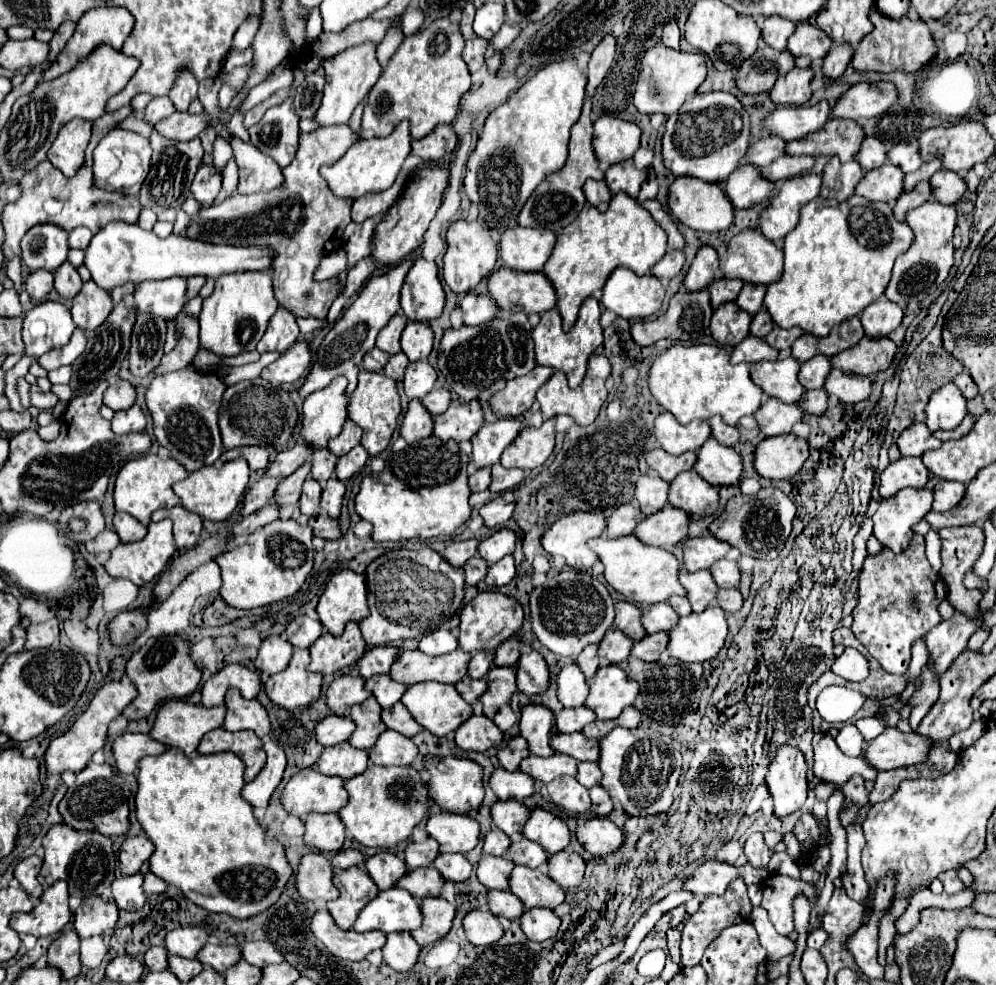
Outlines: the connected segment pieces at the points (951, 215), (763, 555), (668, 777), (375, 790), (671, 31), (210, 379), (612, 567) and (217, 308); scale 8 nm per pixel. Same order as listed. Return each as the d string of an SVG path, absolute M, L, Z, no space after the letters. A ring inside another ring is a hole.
M928 200L922 206L906 212L906 224L912 228L914 240L910 248L898 256L892 270L892 278L884 290L884 296L902 308L906 308L906 304L914 296L930 296L948 278L948 272L954 264L952 232L956 226L956 208L944 206L936 200Z
M770 486L770 488L760 488L760 492L754 496L730 498L724 512L714 518L708 530L714 538L738 548L740 554L760 560L774 560L784 548L786 538L790 536L794 514L796 514L796 506L792 504L792 500L782 490ZM750 522L754 522L754 526L760 526L760 530L750 530Z
M616 726L604 738L600 738L602 786L614 802L618 802L630 816L660 814L670 808L682 770L680 746L670 738L652 728L620 728Z
M370 764L362 774L344 782L348 802L338 816L350 836L362 846L390 848L406 842L412 828L428 816L428 790L422 774L410 766L376 766Z
M672 20L672 22L668 22L664 26L664 32L662 32L662 44L664 46L658 44L658 46L650 48L644 54L642 68L640 68L640 78L638 78L636 90L634 90L634 106L636 106L638 112L642 112L642 114L662 112L662 114L670 116L688 98L692 98L696 94L696 88L704 82L704 78L706 78L706 64L704 64L702 54L680 52L680 50L676 50L676 48L680 48L678 42L680 42L680 30L678 30L678 24Z
M176 370L156 376L146 390L146 406L154 420L156 440L188 470L214 464L224 452L218 430L218 408L226 386L214 372Z
M598 536L588 540L588 546L598 554L604 564L606 582L620 594L624 594L630 602L636 604L658 604L666 602L668 596L678 594L684 596L684 588L678 582L678 560L664 548L654 548L640 542L636 536L622 538L606 538Z
M268 272L222 274L216 280L212 296L204 300L200 312L200 346L218 356L236 356L248 348L248 344L258 344L276 310L278 302Z

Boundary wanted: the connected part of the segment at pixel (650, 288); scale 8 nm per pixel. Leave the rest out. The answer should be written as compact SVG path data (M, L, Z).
M626 266L612 270L602 292L600 304L620 318L648 318L660 310L664 300L664 286L656 276L636 276Z

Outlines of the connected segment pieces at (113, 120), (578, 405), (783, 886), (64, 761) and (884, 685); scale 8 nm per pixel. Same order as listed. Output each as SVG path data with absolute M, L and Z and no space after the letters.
M125 106L114 114L100 116L94 122L86 164L84 164L84 168L80 168L80 172L74 178L66 178L58 168L54 168L48 160L44 160L28 176L24 176L24 180L20 180L20 186L22 186L20 200L14 204L6 204L4 212L2 212L2 224L4 224L4 232L6 232L6 242L4 242L6 258L20 254L22 236L26 234L26 230L30 230L36 224L46 224L46 222L56 224L56 226L64 228L66 232L70 232L78 226L86 226L96 234L110 220L122 220L122 222L130 222L130 224L134 224L138 220L142 206L136 196L124 196L124 194L116 194L116 192L108 194L106 190L98 190L98 188L94 188L94 178L92 178L92 152L94 152L94 148L110 130L114 130L130 114L132 114L132 107Z
M592 354L590 360L588 360L588 372L582 380L582 384L578 388L568 388L568 382L564 380L564 372L554 372L552 378L540 386L538 394L536 394L536 400L540 402L540 410L542 410L542 418L548 420L548 418L554 418L558 414L568 414L574 418L574 422L578 426L588 426L596 420L602 404L606 402L606 396L608 396L608 390L606 390L606 380L610 376L610 362L606 356L602 354Z
M772 874L764 880L764 900L762 908L768 912L770 922L774 924L776 932L782 936L788 936L794 930L794 898L804 894L806 898L818 902L816 898L816 886L794 880L790 876Z
M112 680L112 682L104 684L104 686L94 694L92 702L88 704L88 710L74 722L74 726L72 726L66 734L62 734L62 736L58 736L58 738L54 738L54 740L50 742L48 752L46 752L46 756L44 756L44 758L46 758L46 770L48 770L48 774L54 776L54 774L62 774L64 770L80 772L80 770L88 764L88 760L92 758L92 754L104 746L106 736L108 736L108 726L110 726L110 722L112 722L118 714L122 714L122 710L124 710L136 696L138 696L138 692L136 692L136 688L134 688L132 682Z
M866 654L866 658L870 662L870 676L864 682L852 684L862 696L866 696L866 702L854 716L855 720L876 716L882 710L880 700L904 690L904 676L892 676L884 672L872 656Z

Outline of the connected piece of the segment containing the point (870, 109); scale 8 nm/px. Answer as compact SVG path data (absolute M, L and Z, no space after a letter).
M860 82L850 86L834 104L828 118L850 118L866 120L874 118L880 112L886 112L888 106L896 100L896 88L890 82Z

